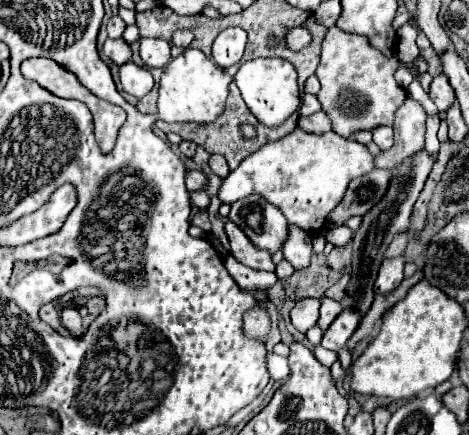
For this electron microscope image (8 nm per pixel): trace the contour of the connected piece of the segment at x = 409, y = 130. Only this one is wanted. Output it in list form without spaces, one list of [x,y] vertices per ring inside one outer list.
[[[406,100],[396,110],[394,120],[394,140],[396,144],[390,150],[384,150],[376,156],[376,168],[396,168],[408,156],[414,156],[424,150],[424,132],[426,132],[426,112],[420,102]]]

